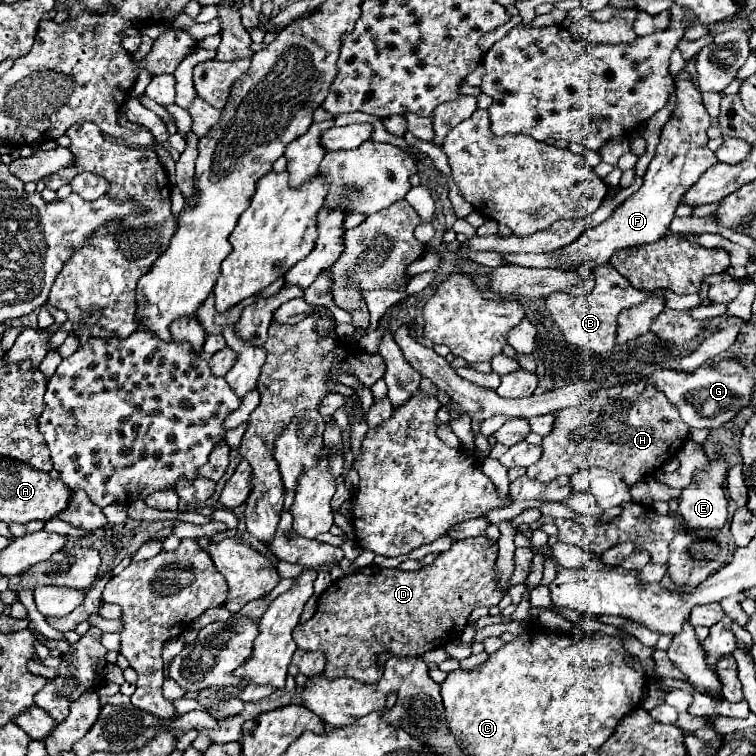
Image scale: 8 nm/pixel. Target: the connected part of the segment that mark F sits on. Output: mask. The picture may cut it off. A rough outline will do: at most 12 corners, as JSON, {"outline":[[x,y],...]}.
{"outline":[[685,71],[641,189],[557,251],[561,269],[655,243],[719,163]]}

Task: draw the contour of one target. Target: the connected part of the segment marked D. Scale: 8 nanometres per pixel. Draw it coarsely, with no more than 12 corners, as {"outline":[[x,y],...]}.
{"outline":[[455,541],[421,571],[363,567],[295,627],[329,679],[375,683],[503,599],[495,543]]}

